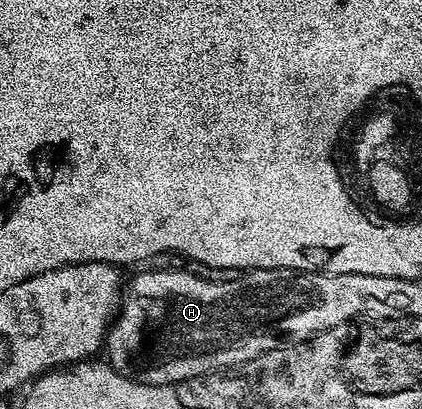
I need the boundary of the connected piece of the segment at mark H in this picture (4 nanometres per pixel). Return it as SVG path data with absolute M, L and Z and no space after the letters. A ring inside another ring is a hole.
M257 267L234 277L224 278L227 279L224 283L214 283L211 279L202 279L201 276L190 275L187 271L143 271L128 285L127 296L124 299L122 296L117 318L105 332L106 362L111 370L154 387L170 387L210 371L237 367L278 347L303 343L313 334L325 329L367 317L367 303L363 303L363 295L355 295L355 303L351 303L349 309L347 303L343 303L343 299L347 299L347 291L343 291L343 279L363 279L366 276L365 273ZM319 283L326 287L321 305L315 303L315 287L319 287Z

